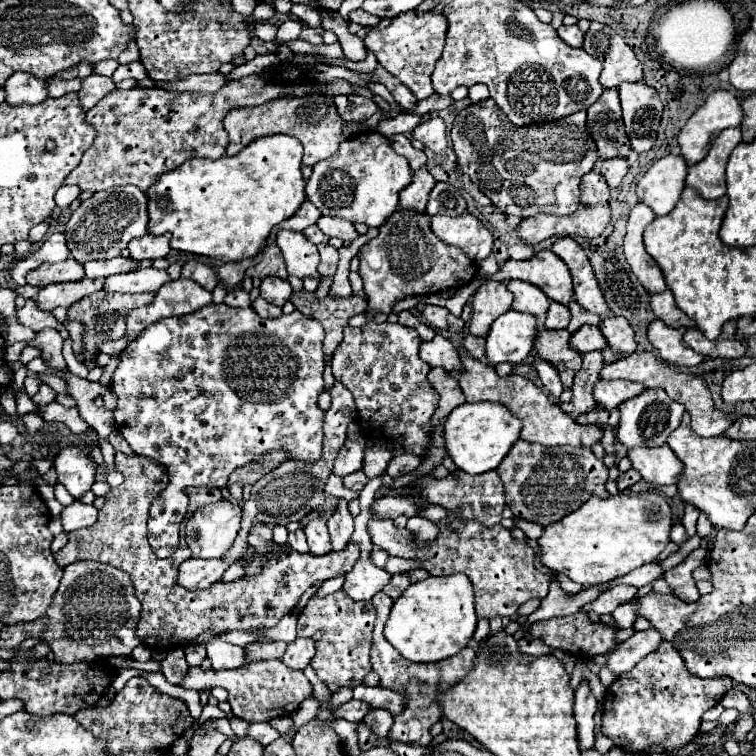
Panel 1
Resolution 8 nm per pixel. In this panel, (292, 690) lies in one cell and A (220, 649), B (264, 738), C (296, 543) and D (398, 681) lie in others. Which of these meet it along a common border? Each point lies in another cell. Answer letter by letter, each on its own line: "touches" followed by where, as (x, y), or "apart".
A: touches (230, 668)
B: touches (259, 721)
C: apart
D: apart

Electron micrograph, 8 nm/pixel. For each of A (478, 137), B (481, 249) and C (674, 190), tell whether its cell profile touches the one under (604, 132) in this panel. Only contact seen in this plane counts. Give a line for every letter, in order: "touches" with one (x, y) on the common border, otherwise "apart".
A: touches (591, 136)
B: apart
C: apart

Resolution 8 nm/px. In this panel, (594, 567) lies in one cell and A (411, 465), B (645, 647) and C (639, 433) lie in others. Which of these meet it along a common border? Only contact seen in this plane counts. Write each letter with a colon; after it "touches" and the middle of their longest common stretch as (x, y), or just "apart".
A: apart
B: apart
C: apart

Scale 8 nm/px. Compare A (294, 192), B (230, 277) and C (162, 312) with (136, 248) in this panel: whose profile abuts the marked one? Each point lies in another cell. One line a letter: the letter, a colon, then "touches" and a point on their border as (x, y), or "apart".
A: touches (163, 234)
B: apart
C: apart

